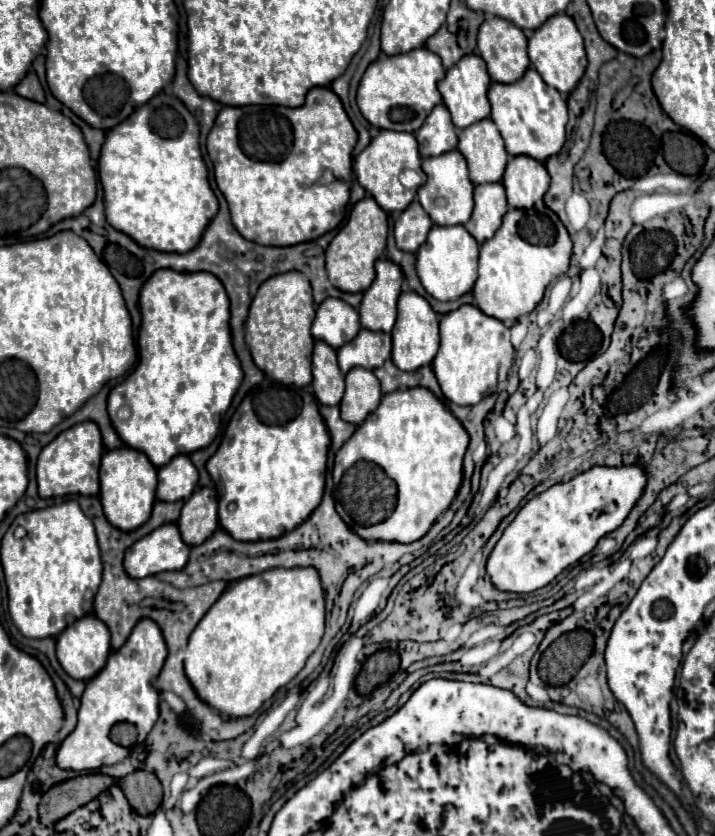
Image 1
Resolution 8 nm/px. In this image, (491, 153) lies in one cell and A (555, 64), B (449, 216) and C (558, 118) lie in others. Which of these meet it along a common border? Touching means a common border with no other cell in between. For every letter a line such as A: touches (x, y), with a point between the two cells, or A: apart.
A: apart
B: touches (467, 166)
C: touches (501, 135)

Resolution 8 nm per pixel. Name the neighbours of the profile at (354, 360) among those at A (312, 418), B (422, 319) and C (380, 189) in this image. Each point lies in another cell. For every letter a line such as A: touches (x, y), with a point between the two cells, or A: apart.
A: apart
B: touches (391, 345)
C: apart

